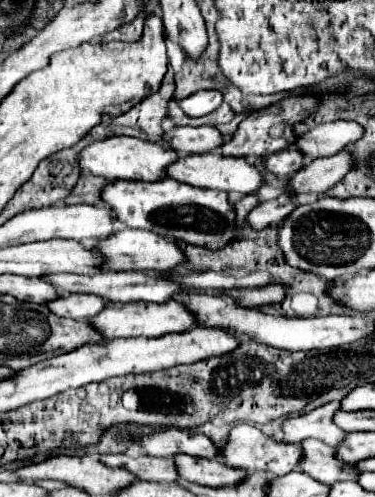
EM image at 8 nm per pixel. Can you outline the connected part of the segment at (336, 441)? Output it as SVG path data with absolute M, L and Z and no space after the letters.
M331 401L319 409L313 409L307 415L301 417L289 417L283 421L285 441L289 443L301 443L305 439L321 439L327 445L341 445L347 437L343 429L339 429L333 423L333 415L339 411L339 401Z

